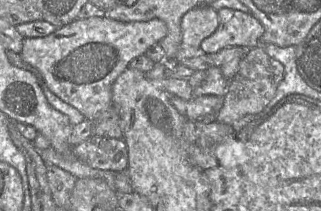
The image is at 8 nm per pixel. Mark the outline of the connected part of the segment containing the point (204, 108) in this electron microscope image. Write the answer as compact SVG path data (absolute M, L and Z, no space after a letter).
M215 95L194 96L190 100L172 97L171 104L189 121L214 119L223 105L224 97Z

